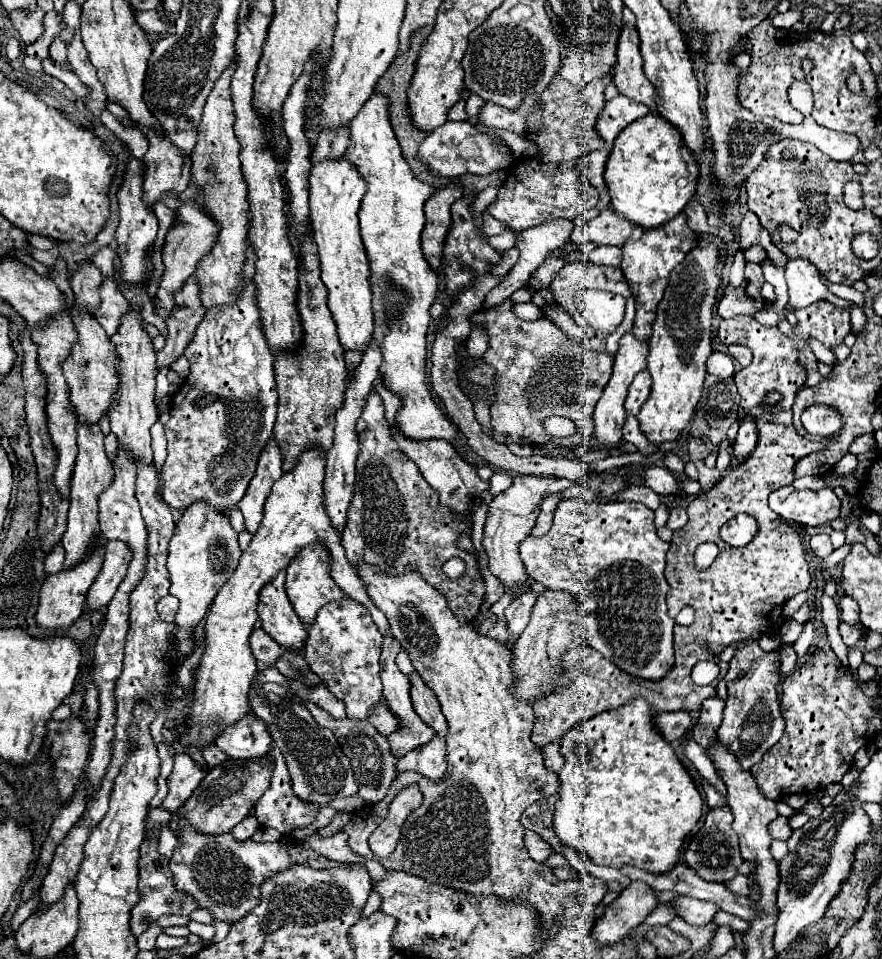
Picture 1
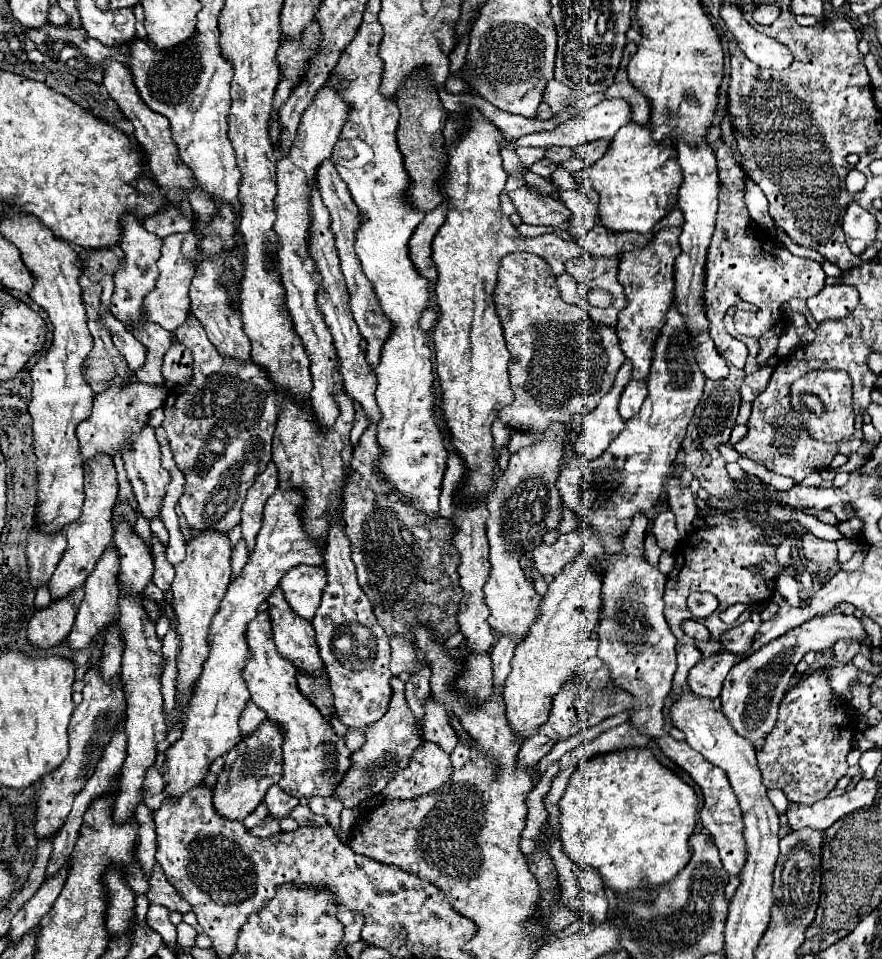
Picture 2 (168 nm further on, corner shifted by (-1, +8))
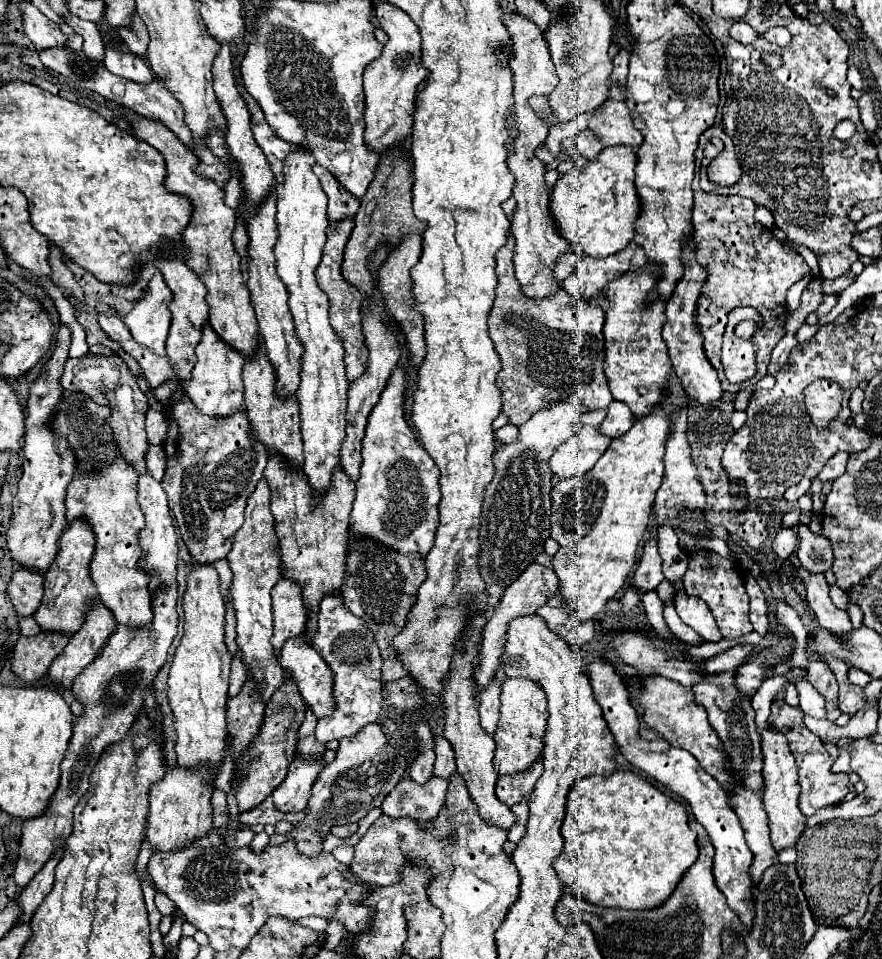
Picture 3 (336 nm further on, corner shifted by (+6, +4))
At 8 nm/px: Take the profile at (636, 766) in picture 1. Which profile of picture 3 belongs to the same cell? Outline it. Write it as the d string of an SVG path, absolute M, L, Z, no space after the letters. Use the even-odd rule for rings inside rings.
M613 771L611 775L587 775L573 783L567 795L561 829L565 847L553 867L571 891L593 905L615 909L651 909L661 905L675 889L685 869L697 859L695 831L689 829L689 815L683 803L667 797L645 777L633 771Z

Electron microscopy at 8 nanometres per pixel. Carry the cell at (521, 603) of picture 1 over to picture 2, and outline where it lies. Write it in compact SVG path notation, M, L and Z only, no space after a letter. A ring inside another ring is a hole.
M498 637L490 657L492 657L492 669L494 669L494 685L496 685L496 693L500 693L504 689L504 679L508 677L512 665L512 657L514 657L514 647L516 641L512 641L510 637Z

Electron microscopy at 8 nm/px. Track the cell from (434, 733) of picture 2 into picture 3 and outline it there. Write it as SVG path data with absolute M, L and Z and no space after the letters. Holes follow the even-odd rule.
M435 737L435 775L439 777L447 777L451 773L455 773L455 757L453 757L453 749L451 743L445 737Z

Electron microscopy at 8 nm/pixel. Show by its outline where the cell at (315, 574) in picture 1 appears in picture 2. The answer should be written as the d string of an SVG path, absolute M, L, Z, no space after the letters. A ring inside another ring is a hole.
M298 565L280 579L280 589L284 593L284 599L288 601L290 609L302 619L312 621L316 609L320 607L324 577L326 577L324 567Z

